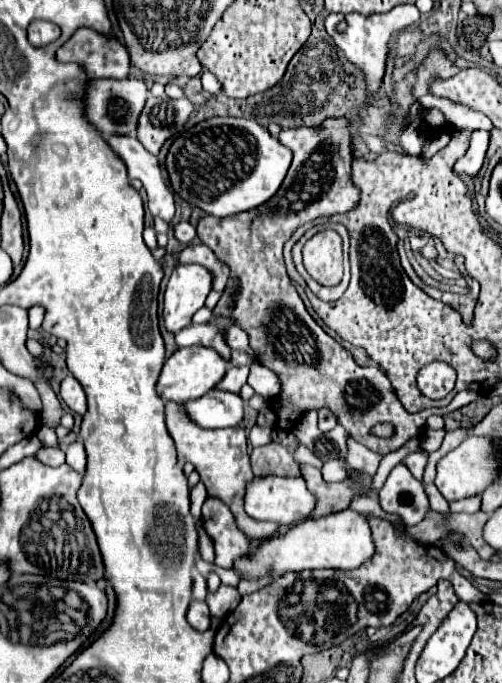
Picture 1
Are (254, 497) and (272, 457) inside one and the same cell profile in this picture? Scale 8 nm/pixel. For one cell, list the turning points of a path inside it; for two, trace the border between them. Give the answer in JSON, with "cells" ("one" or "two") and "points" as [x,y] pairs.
{"cells":"two","points":[[263,472],[273,475],[280,475],[283,477],[302,477]]}

